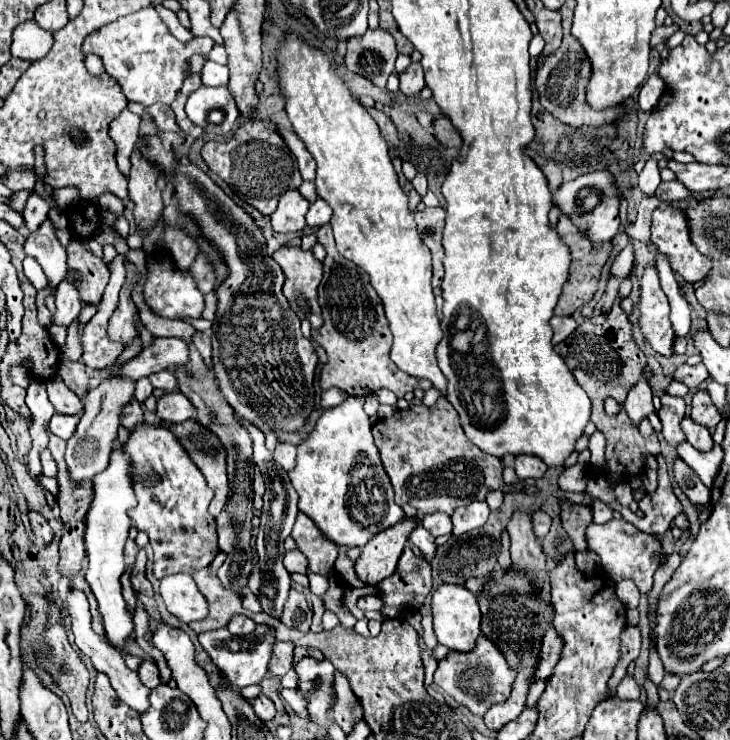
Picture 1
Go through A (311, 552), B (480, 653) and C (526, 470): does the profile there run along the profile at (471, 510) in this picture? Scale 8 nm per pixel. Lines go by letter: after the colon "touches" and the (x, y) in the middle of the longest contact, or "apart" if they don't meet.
A: apart
B: apart
C: apart

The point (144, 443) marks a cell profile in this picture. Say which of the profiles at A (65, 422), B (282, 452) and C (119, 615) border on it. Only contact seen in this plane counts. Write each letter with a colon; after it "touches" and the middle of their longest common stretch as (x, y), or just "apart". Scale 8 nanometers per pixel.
A: apart
B: apart
C: touches (132, 484)

